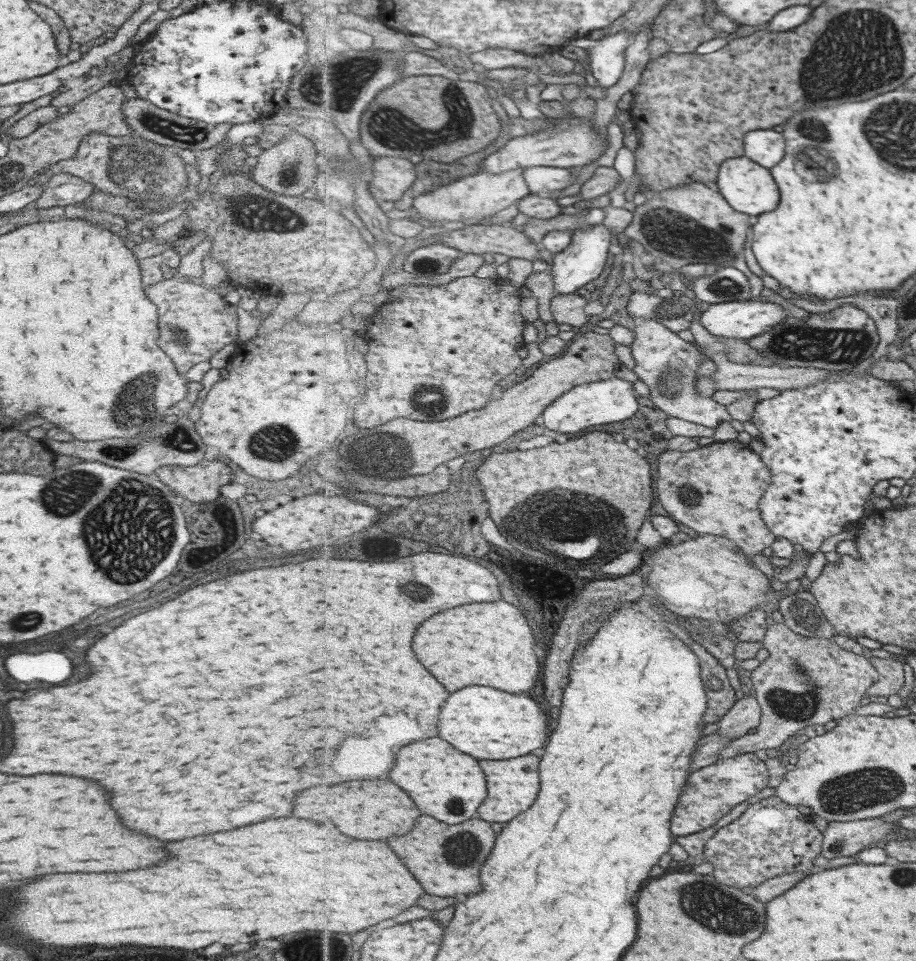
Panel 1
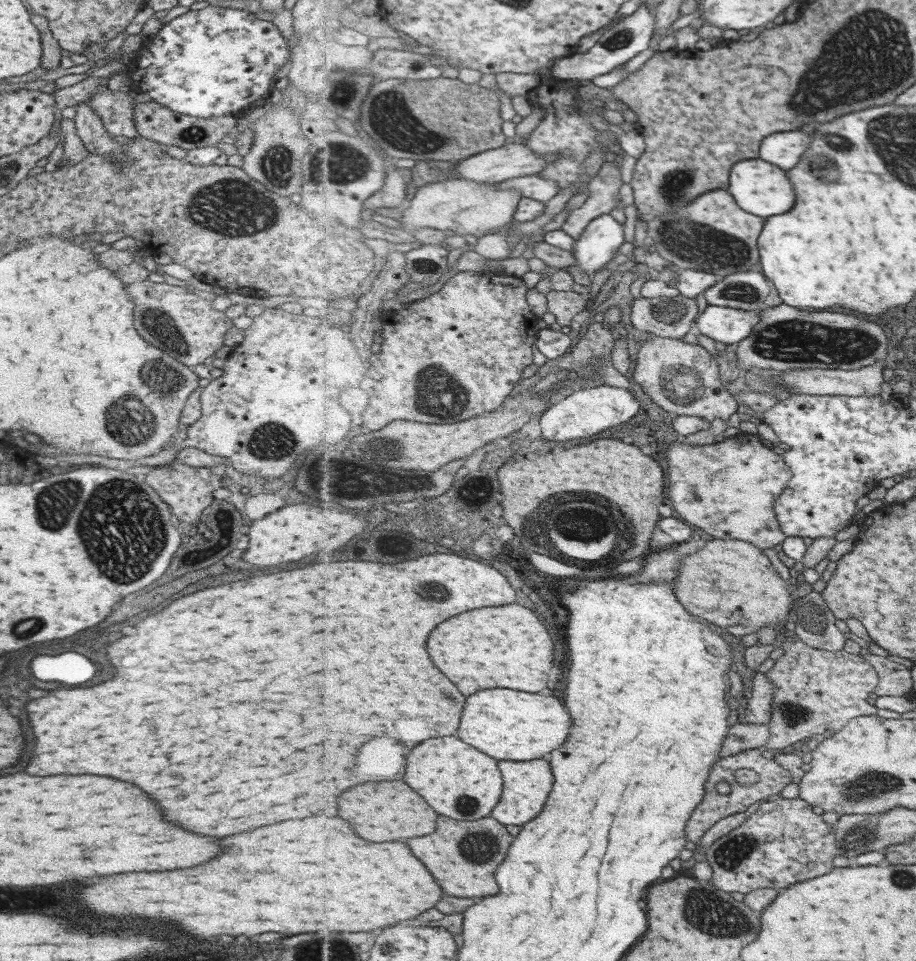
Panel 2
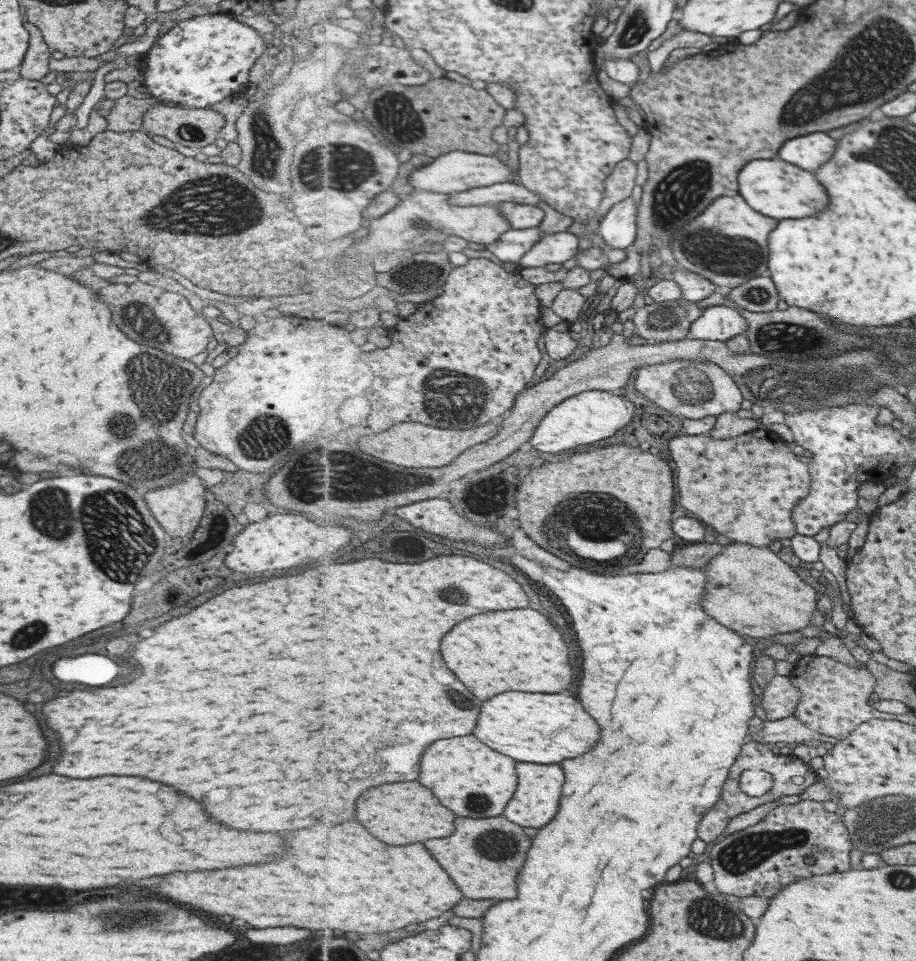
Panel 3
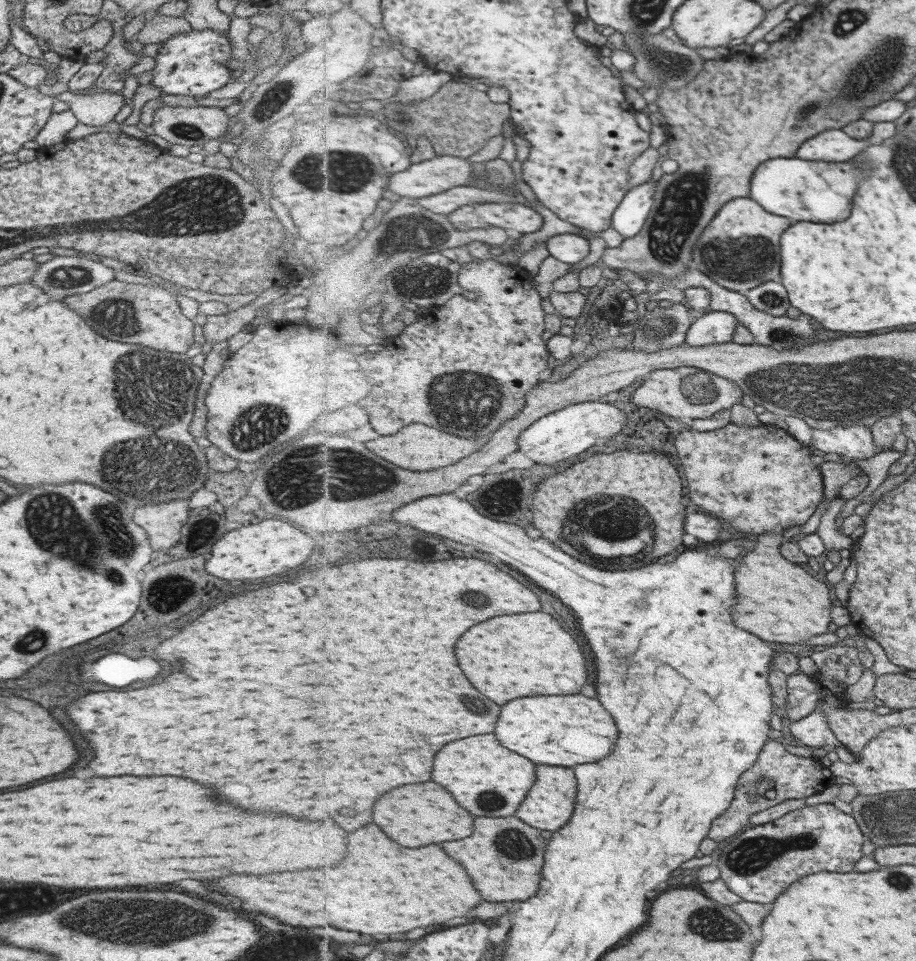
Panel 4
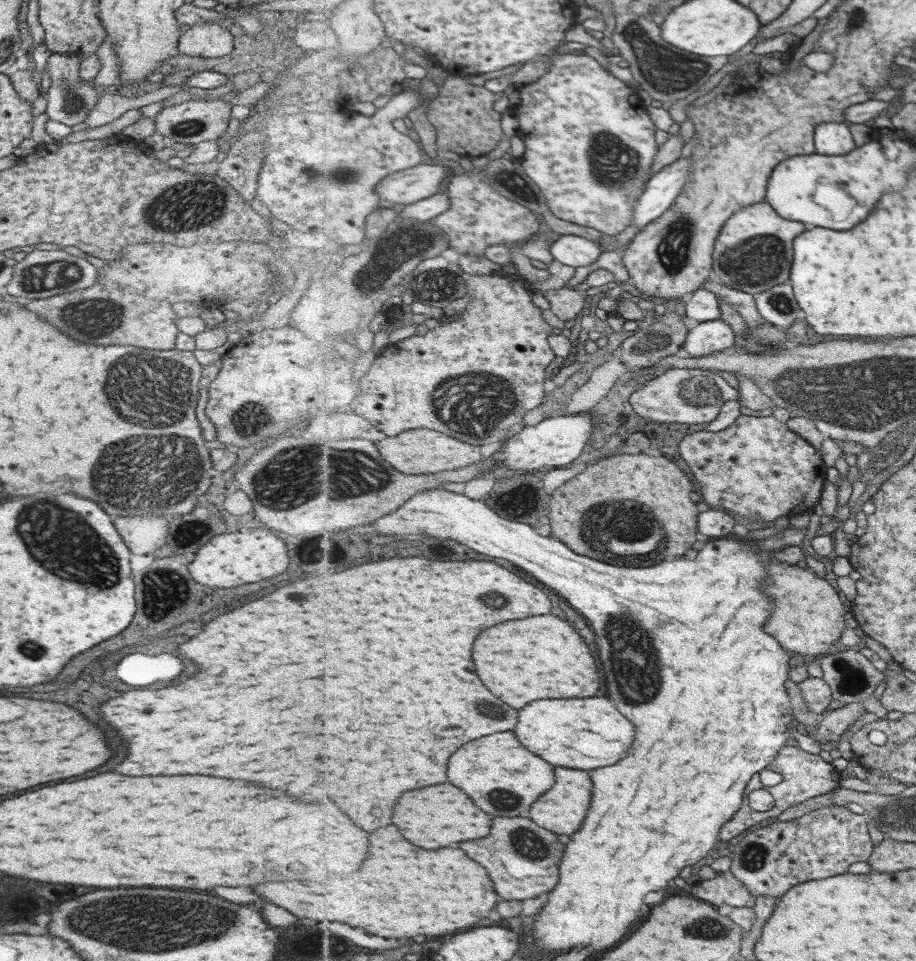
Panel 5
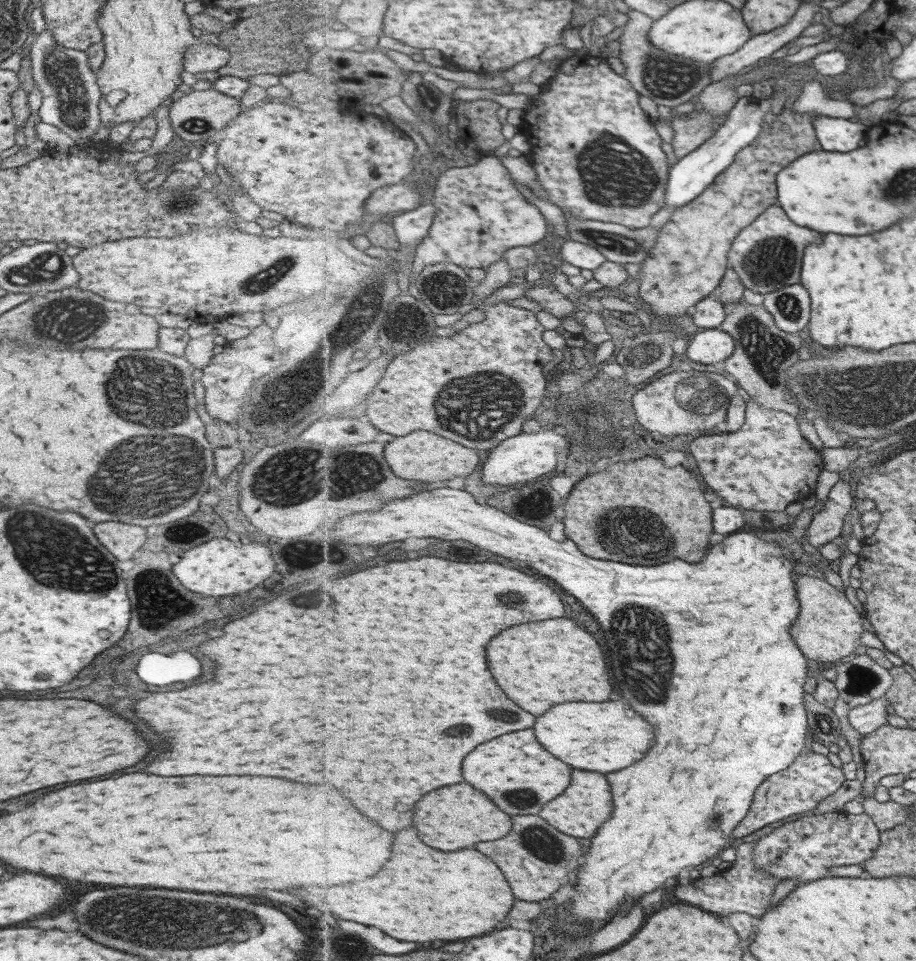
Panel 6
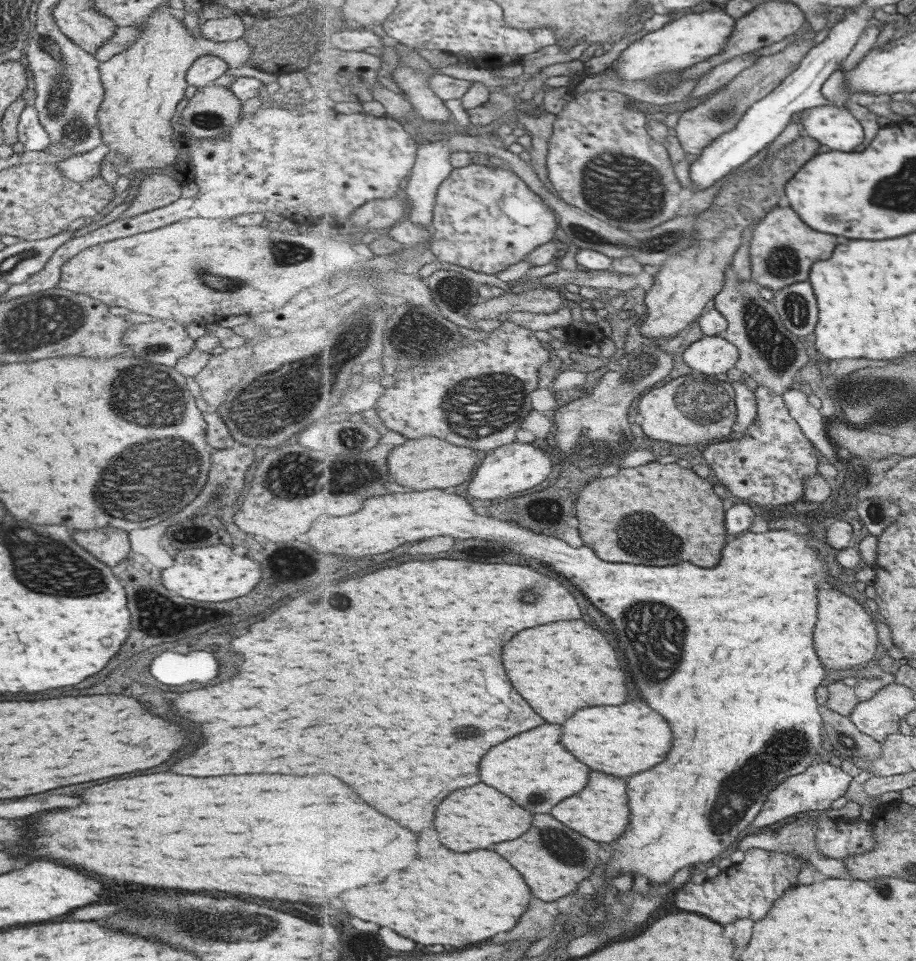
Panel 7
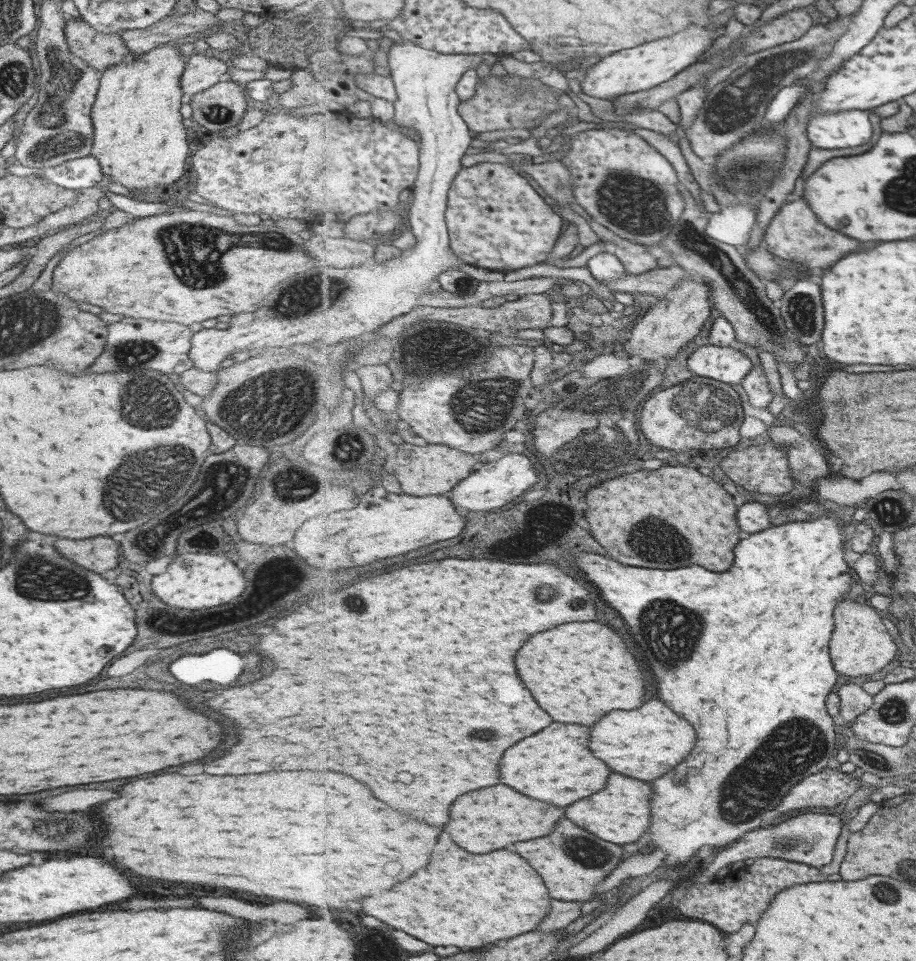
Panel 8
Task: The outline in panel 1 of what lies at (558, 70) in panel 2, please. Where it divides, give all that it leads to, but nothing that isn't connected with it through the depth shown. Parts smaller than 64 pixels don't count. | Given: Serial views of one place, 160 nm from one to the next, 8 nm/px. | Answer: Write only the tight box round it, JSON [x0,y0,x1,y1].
[569,32,633,86]

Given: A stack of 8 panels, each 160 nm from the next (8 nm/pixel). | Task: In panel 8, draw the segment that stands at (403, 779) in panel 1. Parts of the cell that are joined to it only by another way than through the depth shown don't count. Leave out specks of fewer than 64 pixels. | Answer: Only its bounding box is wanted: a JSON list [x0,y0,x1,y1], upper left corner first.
[501,724,611,806]

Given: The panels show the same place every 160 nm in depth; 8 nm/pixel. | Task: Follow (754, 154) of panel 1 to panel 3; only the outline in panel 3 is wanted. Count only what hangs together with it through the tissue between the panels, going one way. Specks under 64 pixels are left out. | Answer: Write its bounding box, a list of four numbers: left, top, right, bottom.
[777,132,838,171]

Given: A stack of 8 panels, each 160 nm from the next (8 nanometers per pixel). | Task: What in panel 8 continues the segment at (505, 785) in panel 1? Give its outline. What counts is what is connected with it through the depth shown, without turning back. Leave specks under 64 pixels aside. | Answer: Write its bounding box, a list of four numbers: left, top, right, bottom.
[567,774,653,844]

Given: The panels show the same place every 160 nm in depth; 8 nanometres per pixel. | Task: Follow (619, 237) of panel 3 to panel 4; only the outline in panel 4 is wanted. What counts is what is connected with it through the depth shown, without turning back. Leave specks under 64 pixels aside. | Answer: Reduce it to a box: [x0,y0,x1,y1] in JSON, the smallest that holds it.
[612,180,658,239]

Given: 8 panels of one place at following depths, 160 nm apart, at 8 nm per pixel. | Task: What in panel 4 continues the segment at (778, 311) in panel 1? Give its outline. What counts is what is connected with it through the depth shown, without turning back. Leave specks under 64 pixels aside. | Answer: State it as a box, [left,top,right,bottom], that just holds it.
[686,310,739,346]

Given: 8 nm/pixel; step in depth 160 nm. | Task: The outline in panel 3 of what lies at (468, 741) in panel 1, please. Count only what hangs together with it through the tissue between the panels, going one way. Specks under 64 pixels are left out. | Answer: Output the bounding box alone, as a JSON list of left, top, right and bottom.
[477,692,601,764]

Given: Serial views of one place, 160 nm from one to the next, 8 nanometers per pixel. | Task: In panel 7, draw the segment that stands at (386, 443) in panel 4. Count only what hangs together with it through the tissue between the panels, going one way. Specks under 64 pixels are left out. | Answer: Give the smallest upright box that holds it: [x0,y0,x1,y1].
[387,436,479,491]

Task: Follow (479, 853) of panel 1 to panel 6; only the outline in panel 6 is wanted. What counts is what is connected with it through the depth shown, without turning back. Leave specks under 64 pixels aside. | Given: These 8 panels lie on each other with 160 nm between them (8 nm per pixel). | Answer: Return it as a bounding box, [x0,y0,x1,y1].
[477,816,585,902]

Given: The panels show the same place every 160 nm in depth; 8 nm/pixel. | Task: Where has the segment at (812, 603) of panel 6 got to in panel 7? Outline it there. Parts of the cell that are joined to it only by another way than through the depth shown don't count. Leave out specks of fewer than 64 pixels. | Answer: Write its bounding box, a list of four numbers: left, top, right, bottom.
[815,590,879,670]

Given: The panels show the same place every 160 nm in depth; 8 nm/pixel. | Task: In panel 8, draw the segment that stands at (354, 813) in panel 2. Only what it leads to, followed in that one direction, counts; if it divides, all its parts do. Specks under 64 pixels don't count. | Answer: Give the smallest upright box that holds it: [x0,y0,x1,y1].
[447,784,565,854]

